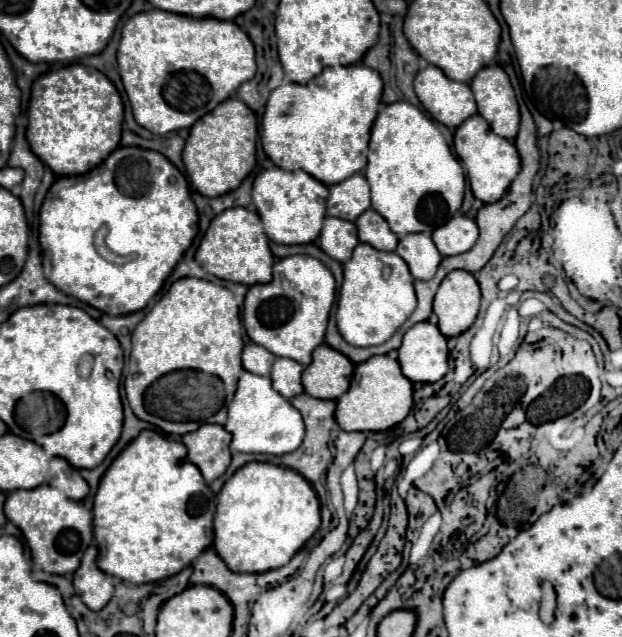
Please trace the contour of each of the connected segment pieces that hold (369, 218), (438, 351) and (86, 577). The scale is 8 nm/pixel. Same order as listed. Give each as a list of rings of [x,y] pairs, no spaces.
[[[372,208],[360,214],[360,218],[356,220],[356,228],[360,242],[366,242],[376,250],[392,252],[398,244],[398,236],[388,228],[388,222]]]
[[[418,322],[406,330],[398,348],[398,362],[412,382],[436,382],[448,372],[446,336],[432,322]]]
[[[90,546],[88,552],[84,552],[78,570],[74,572],[74,590],[90,610],[104,608],[114,594],[112,576],[96,566],[96,554],[96,546]]]

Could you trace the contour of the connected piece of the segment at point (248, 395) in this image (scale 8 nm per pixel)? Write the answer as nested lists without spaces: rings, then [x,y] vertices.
[[[242,372],[234,400],[228,406],[228,420],[224,428],[232,434],[232,452],[250,454],[288,454],[302,444],[304,422],[300,412],[274,388],[268,376],[252,376],[252,372]]]

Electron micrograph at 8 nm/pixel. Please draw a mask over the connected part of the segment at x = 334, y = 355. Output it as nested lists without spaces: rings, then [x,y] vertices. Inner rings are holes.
[[[320,344],[314,352],[312,364],[302,372],[304,392],[314,398],[336,400],[348,390],[352,372],[354,364],[342,352],[328,348],[328,344]]]

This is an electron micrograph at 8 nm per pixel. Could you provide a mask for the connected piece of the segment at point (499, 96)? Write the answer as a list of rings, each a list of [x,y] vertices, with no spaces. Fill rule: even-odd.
[[[496,64],[482,68],[470,82],[470,88],[478,104],[478,114],[498,136],[514,142],[519,130],[520,112],[508,74]]]

